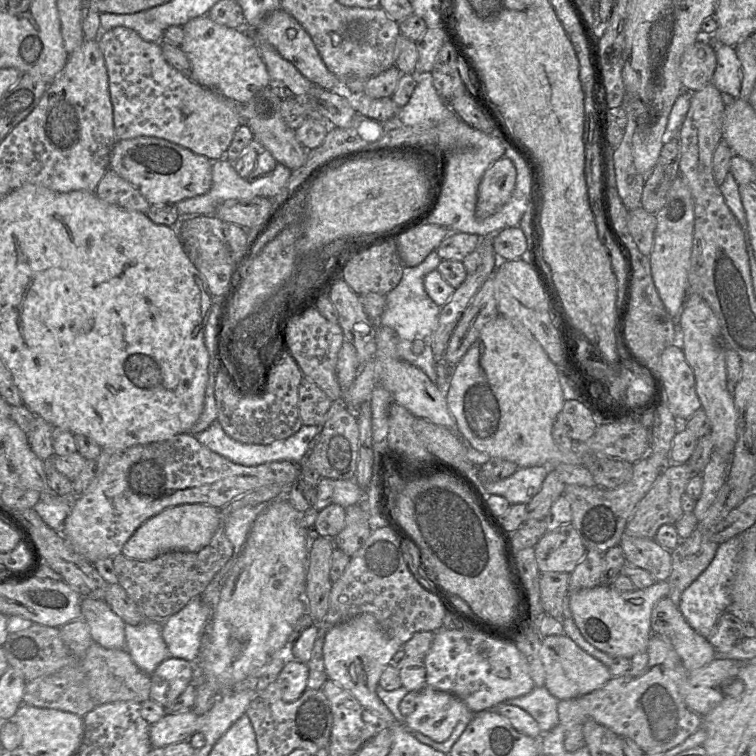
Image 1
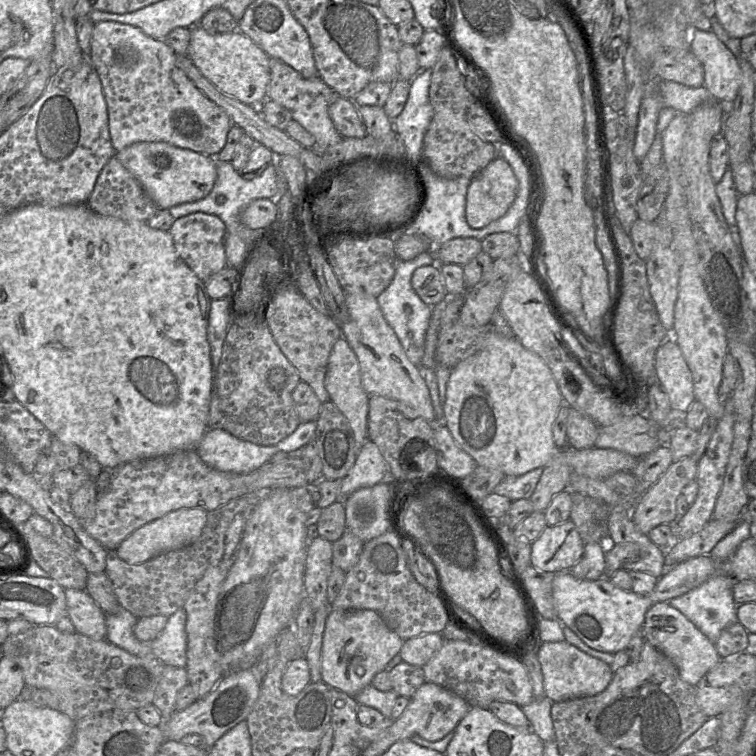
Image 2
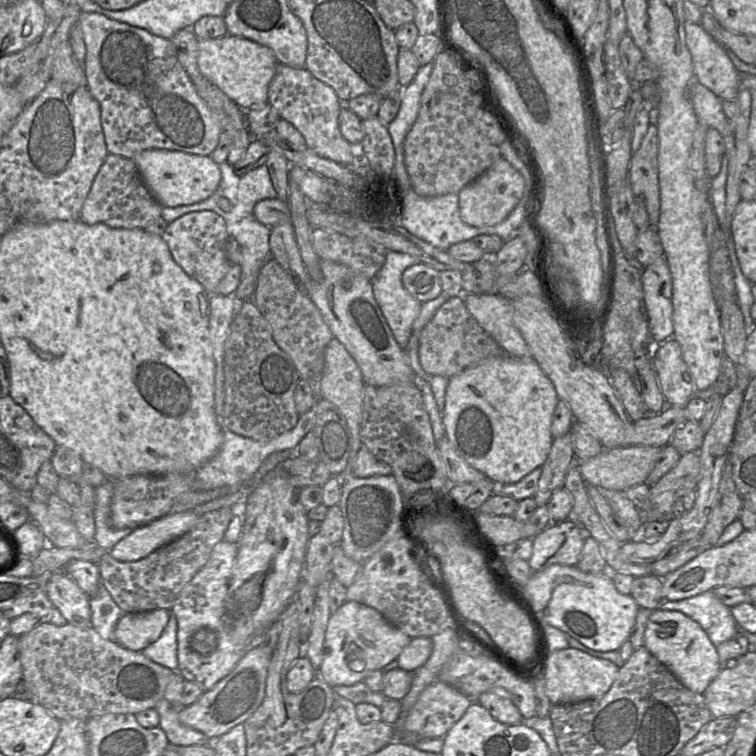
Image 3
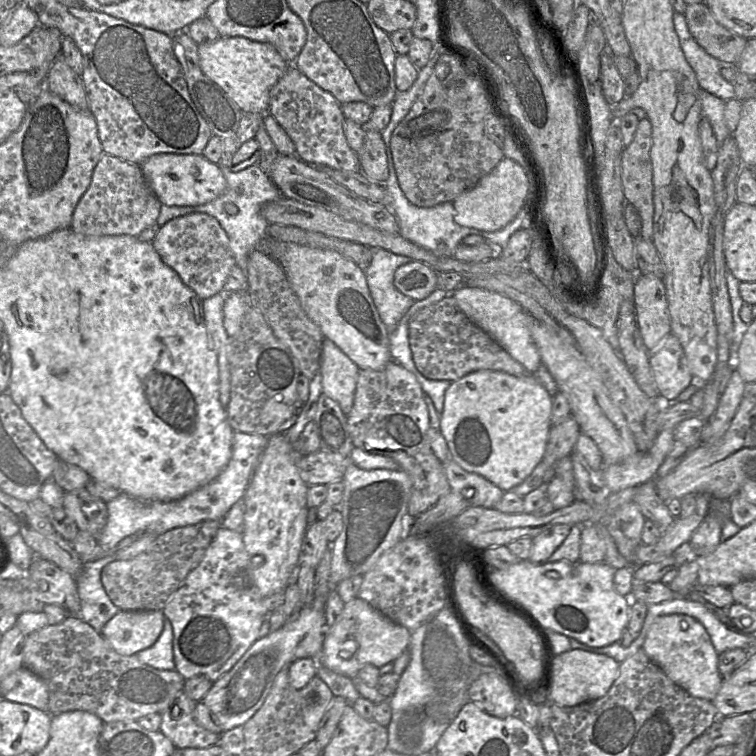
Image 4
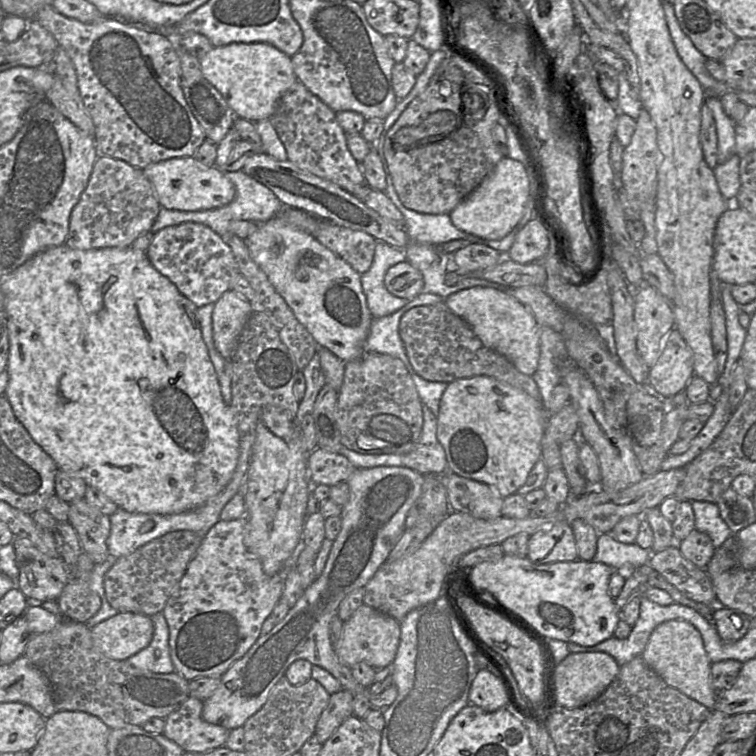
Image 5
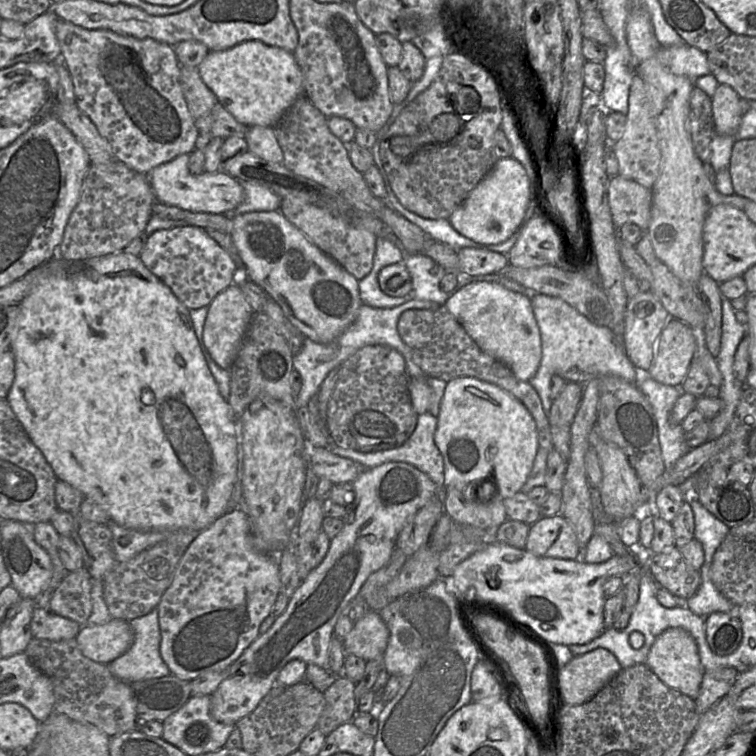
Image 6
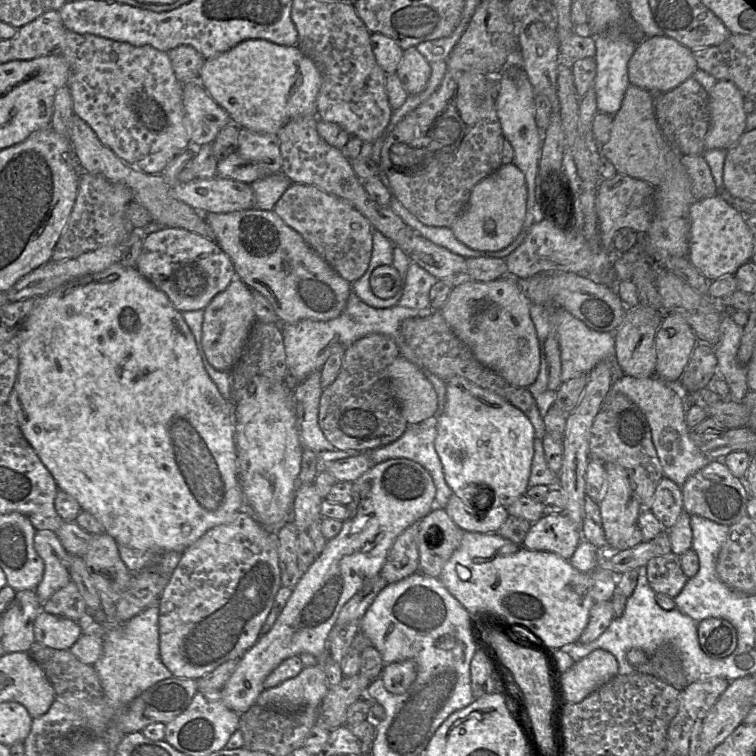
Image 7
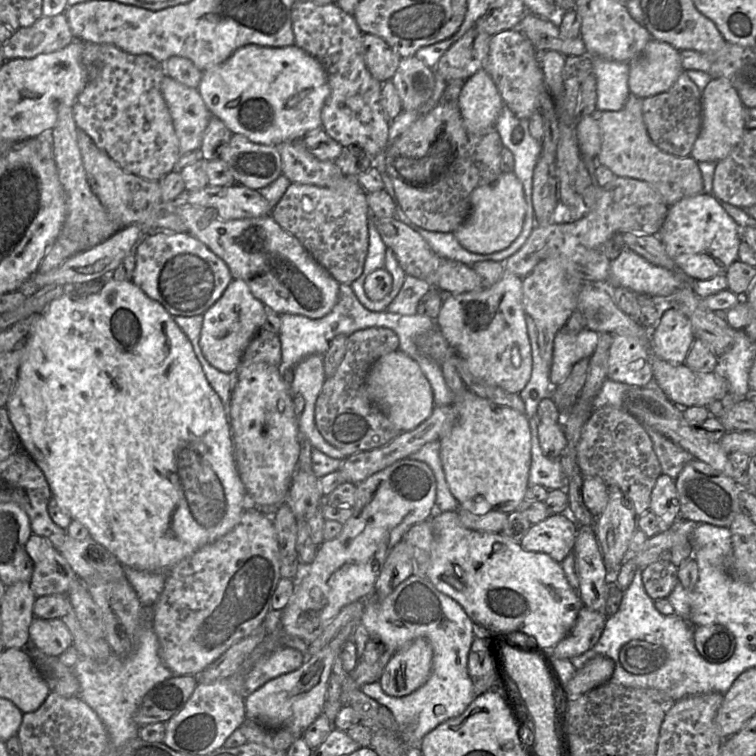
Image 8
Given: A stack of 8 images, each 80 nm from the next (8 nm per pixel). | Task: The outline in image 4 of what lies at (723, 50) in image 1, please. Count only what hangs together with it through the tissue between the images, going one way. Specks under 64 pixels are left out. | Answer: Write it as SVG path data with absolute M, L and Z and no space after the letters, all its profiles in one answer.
M674 11L673 23L674 23L675 31L679 38L681 49L684 53L684 56L685 56L687 62L689 63L689 65L695 72L695 75L696 75L696 78L698 81L698 85L699 85L701 91L706 91L710 94L713 94L713 95L717 96L718 98L722 99L724 102L734 99L735 98L734 86L730 82L725 80L720 73L720 70L721 70L723 64L718 59L709 55L696 42L696 40L693 38L693 36L691 35L691 33L688 29L684 14L680 14L680 13Z

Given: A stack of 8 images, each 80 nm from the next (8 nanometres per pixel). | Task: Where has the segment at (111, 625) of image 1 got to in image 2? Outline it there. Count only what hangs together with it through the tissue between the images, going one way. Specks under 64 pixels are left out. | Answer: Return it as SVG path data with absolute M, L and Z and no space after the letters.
M65 589L66 616L72 621L76 632L86 635L94 640L106 640L106 613L84 590Z

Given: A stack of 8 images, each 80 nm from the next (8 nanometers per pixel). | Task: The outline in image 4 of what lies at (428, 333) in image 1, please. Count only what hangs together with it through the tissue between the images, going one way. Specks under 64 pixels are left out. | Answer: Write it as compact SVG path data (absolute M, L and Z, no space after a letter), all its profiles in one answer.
M374 248L372 261L364 271L372 301L389 333L415 302L400 293L393 284L396 269L411 261L409 257Z

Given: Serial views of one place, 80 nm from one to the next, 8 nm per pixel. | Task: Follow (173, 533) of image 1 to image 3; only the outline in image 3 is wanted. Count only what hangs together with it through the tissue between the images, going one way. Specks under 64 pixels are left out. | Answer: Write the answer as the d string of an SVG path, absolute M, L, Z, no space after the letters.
M192 510L152 521L134 529L109 552L118 561L138 561L188 532L199 516Z

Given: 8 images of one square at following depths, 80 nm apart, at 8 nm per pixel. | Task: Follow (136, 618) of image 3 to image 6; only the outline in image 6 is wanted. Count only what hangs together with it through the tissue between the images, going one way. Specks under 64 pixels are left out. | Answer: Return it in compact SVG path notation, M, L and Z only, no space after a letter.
M112 618L103 625L84 624L75 638L85 657L108 664L131 647L134 635L129 621Z

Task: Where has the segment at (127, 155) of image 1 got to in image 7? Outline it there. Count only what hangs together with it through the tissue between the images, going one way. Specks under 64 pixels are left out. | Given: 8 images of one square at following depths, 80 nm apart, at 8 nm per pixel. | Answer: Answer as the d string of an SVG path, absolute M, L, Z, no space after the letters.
M190 146L182 151L168 163L160 174L175 197L200 213L230 213L253 208L255 198L249 184L218 176L211 179L195 178L188 183L182 183L178 180L178 174L181 168L185 162L193 158L192 149L195 148L197 147Z

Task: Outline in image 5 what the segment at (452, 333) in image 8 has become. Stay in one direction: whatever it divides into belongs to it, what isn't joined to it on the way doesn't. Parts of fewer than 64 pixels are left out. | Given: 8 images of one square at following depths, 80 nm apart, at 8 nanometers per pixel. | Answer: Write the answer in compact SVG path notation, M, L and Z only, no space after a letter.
M471 287L448 296L444 303L461 318L482 344L503 355L523 374L532 376L540 359L540 326L518 299L496 288Z

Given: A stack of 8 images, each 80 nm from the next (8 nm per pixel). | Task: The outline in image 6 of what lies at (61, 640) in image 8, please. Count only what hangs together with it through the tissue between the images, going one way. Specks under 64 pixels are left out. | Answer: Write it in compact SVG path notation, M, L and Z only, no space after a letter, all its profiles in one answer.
M35 607L31 620L34 638L61 641L75 638L82 626L76 621L59 616L50 610Z

